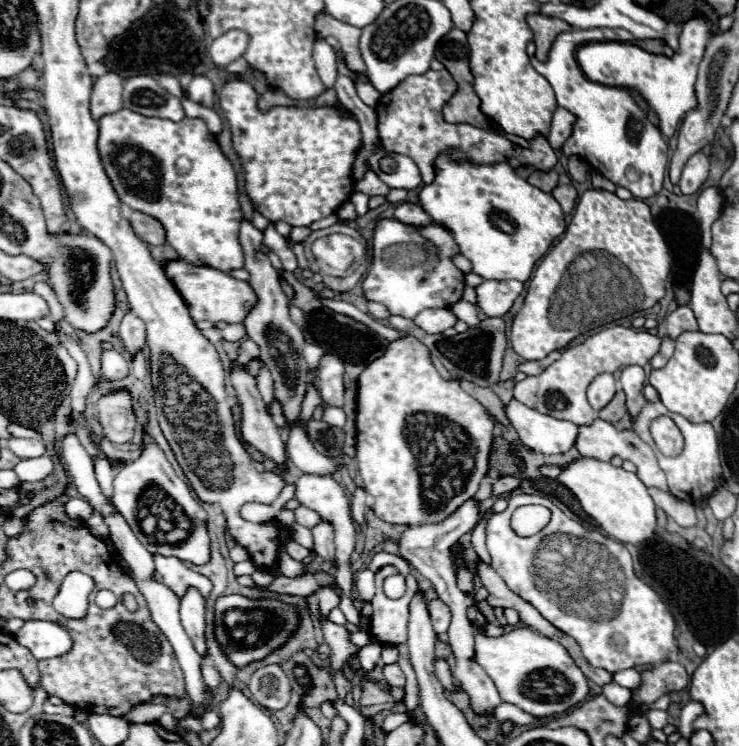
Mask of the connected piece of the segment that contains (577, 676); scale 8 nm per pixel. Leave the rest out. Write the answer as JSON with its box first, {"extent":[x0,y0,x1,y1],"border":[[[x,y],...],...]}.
{"extent":[475,626,589,716],"border":[[[527,626],[505,632],[499,638],[475,634],[475,662],[479,662],[485,668],[485,672],[491,676],[491,680],[495,682],[495,686],[505,702],[511,702],[533,716],[565,714],[567,710],[585,702],[589,696],[589,682],[587,682],[585,674],[581,672],[581,668],[573,662],[573,658],[565,650],[565,646],[561,646],[557,640],[551,640],[551,638],[543,636],[541,632],[527,628]]]}

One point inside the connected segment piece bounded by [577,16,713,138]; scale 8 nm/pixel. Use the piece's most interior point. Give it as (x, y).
(667, 83)

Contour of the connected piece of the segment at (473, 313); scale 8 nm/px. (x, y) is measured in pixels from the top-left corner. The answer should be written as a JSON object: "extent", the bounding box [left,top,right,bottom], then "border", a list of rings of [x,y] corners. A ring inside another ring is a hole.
{"extent":[451,300,479,326],"border":[[[459,300],[457,304],[453,304],[451,306],[451,310],[455,312],[455,316],[459,318],[459,320],[463,320],[467,326],[477,326],[479,324],[479,318],[477,318],[477,308],[473,306],[473,304],[469,304],[469,302],[465,302],[465,300]]]}

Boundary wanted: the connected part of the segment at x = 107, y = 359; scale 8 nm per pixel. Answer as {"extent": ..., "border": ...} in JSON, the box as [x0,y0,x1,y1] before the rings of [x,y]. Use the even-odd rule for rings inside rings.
{"extent":[101,350,129,382],"border":[[[105,350],[101,354],[101,372],[103,372],[103,378],[109,382],[123,380],[129,374],[129,362],[121,352]]]}

